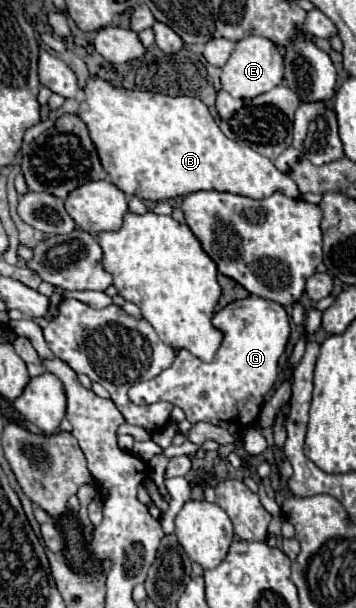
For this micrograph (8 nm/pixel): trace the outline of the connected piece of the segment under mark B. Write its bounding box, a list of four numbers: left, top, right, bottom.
[80,77,300,201]

